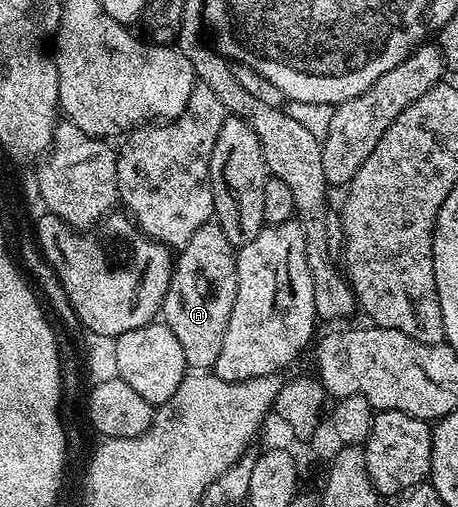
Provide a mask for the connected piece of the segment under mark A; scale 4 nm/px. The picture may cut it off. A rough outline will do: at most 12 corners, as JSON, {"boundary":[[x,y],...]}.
{"boundary":[[216,223],[175,257],[160,316],[193,371],[212,370],[237,294]]}

